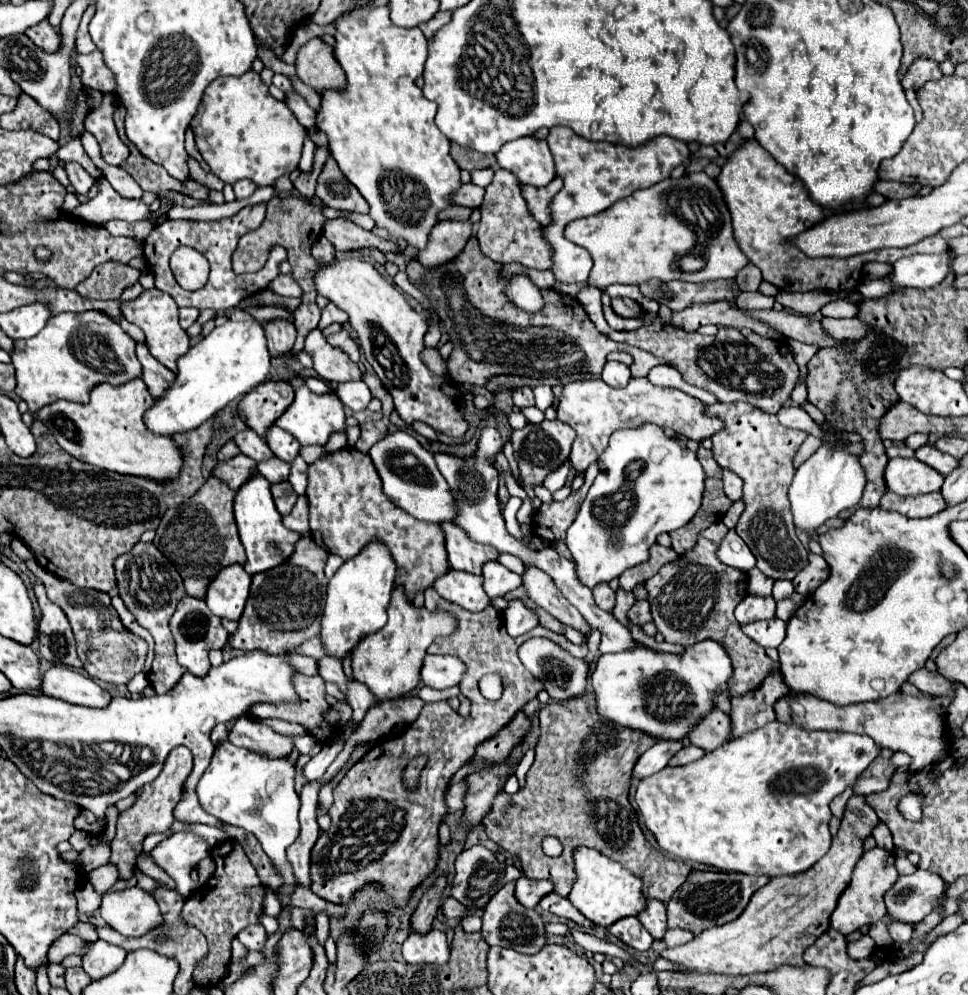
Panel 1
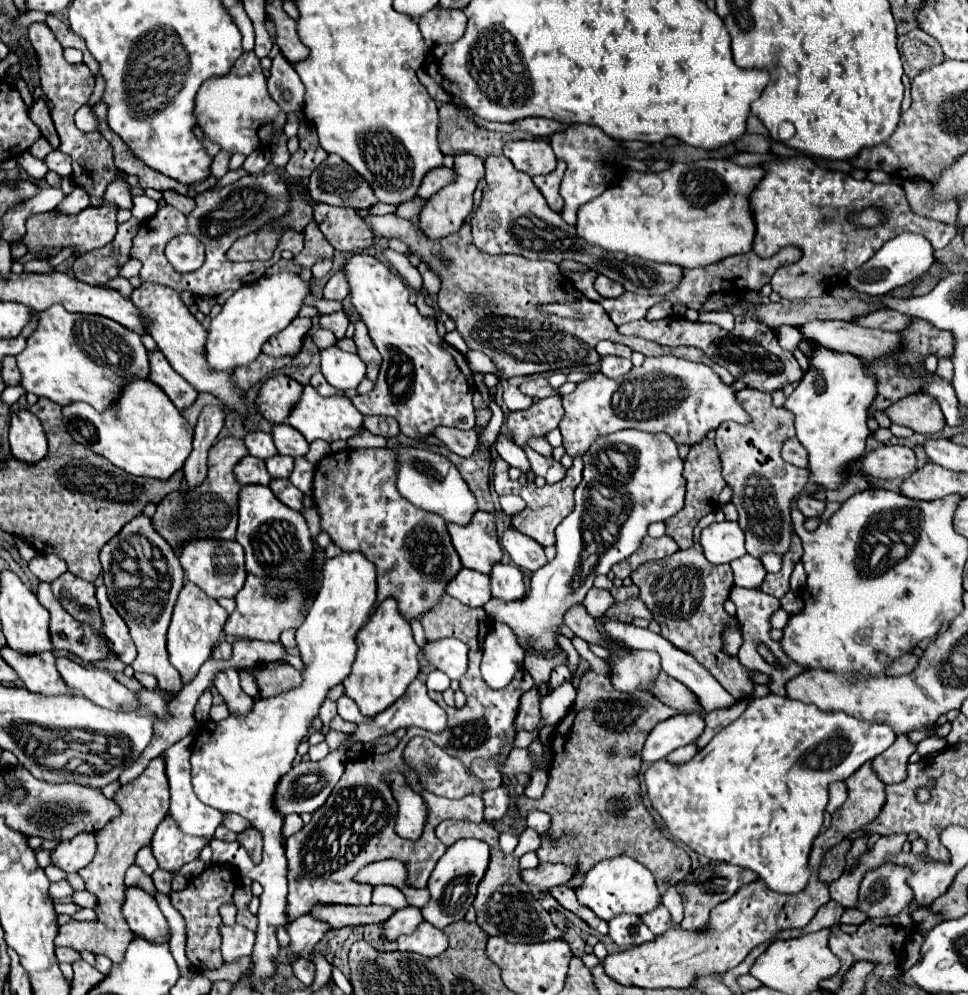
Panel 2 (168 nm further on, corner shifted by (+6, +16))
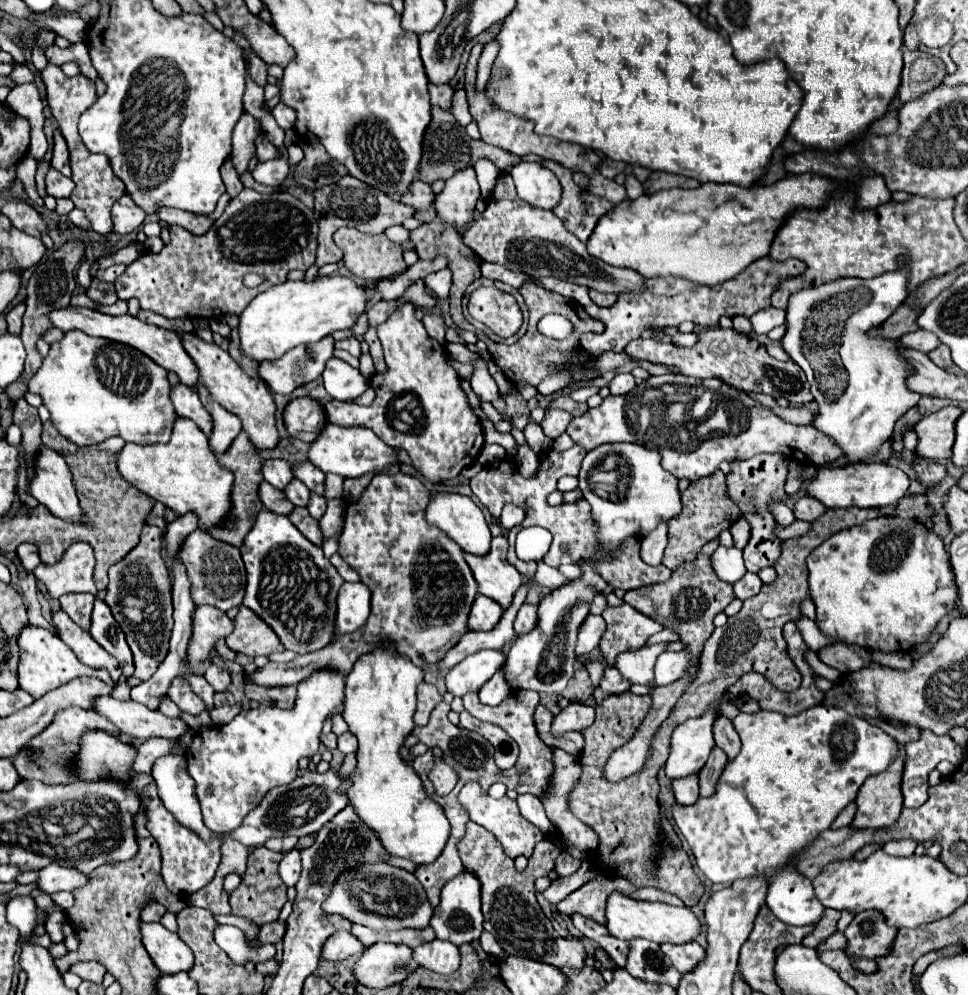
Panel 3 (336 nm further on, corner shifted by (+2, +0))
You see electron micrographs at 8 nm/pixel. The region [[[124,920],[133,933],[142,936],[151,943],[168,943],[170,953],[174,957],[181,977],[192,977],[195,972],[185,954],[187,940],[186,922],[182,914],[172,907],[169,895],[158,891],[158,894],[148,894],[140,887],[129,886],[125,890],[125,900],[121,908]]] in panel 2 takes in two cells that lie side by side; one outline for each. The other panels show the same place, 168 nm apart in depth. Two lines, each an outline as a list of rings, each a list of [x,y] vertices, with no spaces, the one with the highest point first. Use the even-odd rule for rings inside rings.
[[[129,886],[121,908],[124,920],[133,933],[151,943],[167,943],[169,927],[159,904],[140,887]]]
[[[158,891],[153,898],[158,902],[160,911],[164,914],[169,927],[169,950],[174,957],[181,977],[192,977],[195,972],[185,954],[185,942],[187,940],[186,922],[182,914],[172,907],[169,895]]]

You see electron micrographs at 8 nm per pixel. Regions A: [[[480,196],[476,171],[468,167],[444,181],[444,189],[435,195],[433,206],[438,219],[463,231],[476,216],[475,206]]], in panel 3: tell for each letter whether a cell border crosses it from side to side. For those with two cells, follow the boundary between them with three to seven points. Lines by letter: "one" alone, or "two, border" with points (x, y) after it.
A: one

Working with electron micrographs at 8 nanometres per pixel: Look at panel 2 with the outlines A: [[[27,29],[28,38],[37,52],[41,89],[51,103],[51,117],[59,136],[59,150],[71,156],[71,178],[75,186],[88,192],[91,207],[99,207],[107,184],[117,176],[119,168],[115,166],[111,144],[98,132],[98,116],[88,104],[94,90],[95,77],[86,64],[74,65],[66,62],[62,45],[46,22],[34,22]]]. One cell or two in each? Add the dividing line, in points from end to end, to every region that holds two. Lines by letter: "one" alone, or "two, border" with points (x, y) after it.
A: two, border (87, 103), (84, 103), (75, 112), (74, 123), (84, 131), (97, 132)

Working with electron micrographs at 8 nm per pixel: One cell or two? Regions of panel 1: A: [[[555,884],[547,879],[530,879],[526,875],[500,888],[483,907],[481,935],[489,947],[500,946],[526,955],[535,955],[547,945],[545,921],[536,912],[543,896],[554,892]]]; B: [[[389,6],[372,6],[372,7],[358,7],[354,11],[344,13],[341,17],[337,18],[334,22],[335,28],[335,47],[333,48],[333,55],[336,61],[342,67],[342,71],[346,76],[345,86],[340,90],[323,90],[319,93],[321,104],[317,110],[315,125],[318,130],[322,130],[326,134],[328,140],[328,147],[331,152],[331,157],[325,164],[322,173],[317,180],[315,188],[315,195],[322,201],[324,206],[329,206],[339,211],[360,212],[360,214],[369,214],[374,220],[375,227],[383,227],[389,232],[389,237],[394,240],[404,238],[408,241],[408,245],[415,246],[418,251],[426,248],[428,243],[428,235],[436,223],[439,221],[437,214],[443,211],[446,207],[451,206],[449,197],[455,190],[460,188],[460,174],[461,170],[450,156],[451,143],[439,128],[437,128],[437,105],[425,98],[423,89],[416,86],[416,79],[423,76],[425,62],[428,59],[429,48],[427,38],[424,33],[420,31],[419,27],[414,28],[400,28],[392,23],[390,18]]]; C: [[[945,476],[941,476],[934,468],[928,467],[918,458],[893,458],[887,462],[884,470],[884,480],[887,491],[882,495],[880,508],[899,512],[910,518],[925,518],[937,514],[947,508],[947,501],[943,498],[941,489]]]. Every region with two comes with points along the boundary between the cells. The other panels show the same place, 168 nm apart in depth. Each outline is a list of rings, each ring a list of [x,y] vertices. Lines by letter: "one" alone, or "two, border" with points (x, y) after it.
A: two, border (516, 880), (514, 887), (515, 897), (526, 907), (534, 909)
B: two, border (331, 157), (343, 175), (364, 198), (368, 205), (369, 213)
C: two, border (887, 491), (900, 495), (916, 495), (940, 491)

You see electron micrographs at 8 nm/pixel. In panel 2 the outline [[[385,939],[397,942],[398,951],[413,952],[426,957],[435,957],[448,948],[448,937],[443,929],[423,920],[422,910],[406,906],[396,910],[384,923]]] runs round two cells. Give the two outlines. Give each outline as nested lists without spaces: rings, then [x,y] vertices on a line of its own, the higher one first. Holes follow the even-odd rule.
[[[409,905],[406,908],[400,908],[396,910],[395,915],[390,916],[389,920],[385,920],[385,939],[395,941],[398,936],[415,931],[422,921],[422,910],[417,906]]]
[[[423,920],[415,931],[398,936],[398,951],[413,952],[426,957],[435,957],[448,948],[448,937],[443,929],[436,928],[430,922]]]

